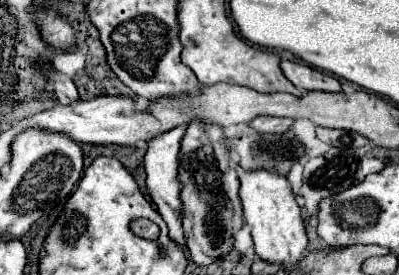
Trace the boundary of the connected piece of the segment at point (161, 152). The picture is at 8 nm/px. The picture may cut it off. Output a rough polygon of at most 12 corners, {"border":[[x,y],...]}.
{"border":[[174,128],[148,142],[148,192],[182,240],[178,200],[178,152],[184,136]]}

